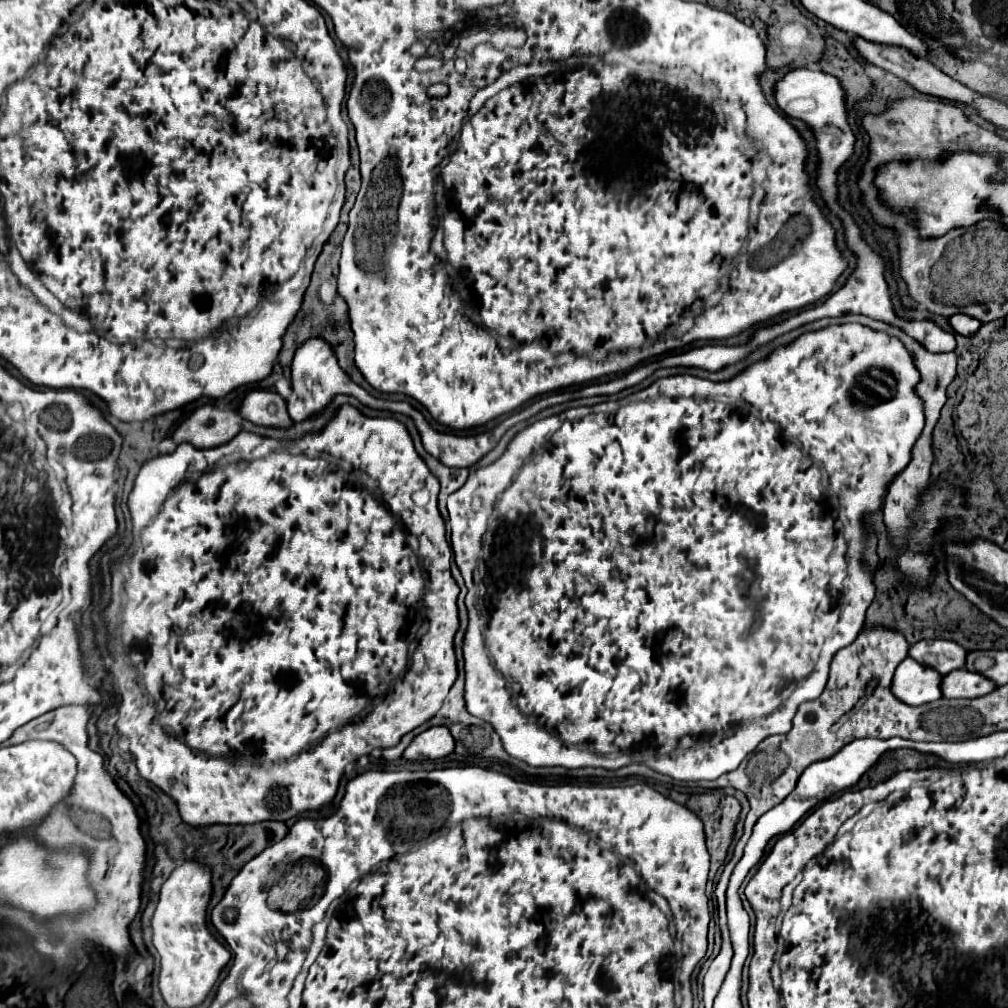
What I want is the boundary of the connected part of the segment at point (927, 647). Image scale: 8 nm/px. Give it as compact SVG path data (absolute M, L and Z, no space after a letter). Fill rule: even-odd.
M945 639L919 641L909 649L909 655L921 665L937 669L941 675L947 675L955 669L963 669L967 659L967 651L959 643Z

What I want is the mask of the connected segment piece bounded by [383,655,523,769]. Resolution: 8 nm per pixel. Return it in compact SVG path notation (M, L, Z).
M459 655L459 677L457 677L457 681L455 681L455 685L451 687L451 691L449 691L449 695L447 695L447 699L443 701L443 705L441 705L441 709L437 711L437 715L435 715L435 719L429 719L427 723L423 723L421 727L417 727L415 731L411 731L411 733L407 733L397 745L393 745L393 747L387 747L387 749L383 749L383 757L385 759L399 759L401 755L403 755L403 751L407 749L407 745L413 741L413 737L415 735L419 735L421 731L425 731L425 729L429 729L429 727L433 727L433 725L445 725L445 727L449 727L449 731L451 731L451 735L455 737L455 743L457 743L457 747L455 747L455 753L459 753L459 755L477 755L477 757L491 757L491 759L501 759L501 761L507 761L507 763L511 763L511 765L515 765L515 767L519 767L519 769L523 769L523 765L521 765L521 761L517 761L517 759L513 759L511 755L507 755L507 751L503 749L503 743L501 743L501 739L499 739L499 735L491 729L491 725L489 723L485 723L483 719L477 719L477 717L473 717L469 711L467 711L467 707L465 707L465 669L463 669L463 661L461 661L461 655Z

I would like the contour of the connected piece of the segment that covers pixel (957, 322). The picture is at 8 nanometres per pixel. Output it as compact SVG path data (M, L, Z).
M963 313L951 315L949 323L951 323L951 327L953 327L957 333L961 333L961 335L973 335L973 333L977 333L979 327L983 325L979 319L973 319L973 317L963 315Z

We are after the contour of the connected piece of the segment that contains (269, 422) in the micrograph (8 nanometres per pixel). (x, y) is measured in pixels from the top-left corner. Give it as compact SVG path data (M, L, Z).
M251 391L241 403L239 415L263 427L289 429L293 425L287 415L287 401L275 391Z

